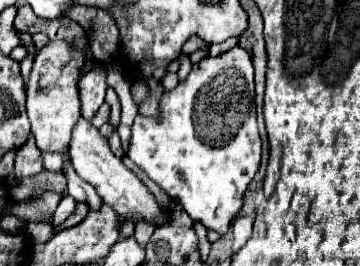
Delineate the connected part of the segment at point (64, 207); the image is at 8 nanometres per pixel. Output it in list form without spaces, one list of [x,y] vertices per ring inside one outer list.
[[[68,194],[62,196],[56,212],[52,214],[52,226],[58,226],[60,222],[64,222],[74,212],[74,208],[76,208],[76,200],[72,200]]]

